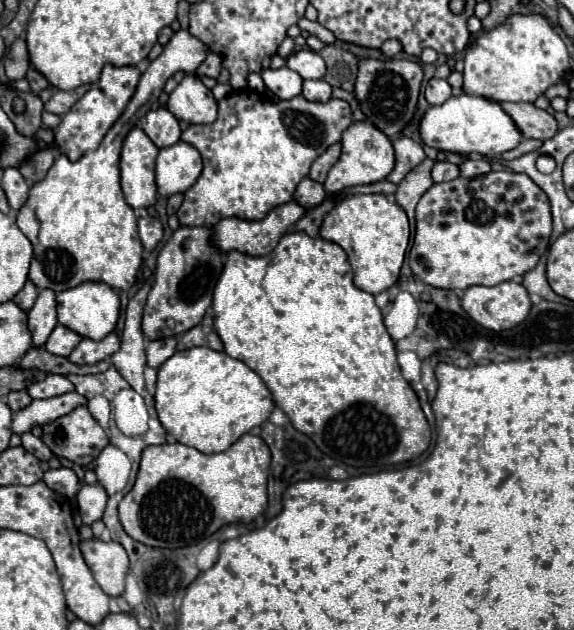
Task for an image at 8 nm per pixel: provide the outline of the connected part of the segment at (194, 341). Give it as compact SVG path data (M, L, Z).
M206 315L200 325L196 325L194 329L190 329L188 333L184 333L178 339L178 351L184 351L184 349L196 347L196 345L204 345L204 347L210 347L214 351L222 351L222 341L214 329L212 315Z

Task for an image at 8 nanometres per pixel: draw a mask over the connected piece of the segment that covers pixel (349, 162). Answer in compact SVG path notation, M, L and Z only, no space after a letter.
M354 121L344 133L342 133L342 155L338 163L330 169L328 179L324 181L326 193L338 193L352 185L366 185L386 179L394 169L394 147L390 139L372 125L372 121Z

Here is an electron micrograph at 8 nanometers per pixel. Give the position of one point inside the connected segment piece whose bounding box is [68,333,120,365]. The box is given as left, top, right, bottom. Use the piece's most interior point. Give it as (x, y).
(88, 351)

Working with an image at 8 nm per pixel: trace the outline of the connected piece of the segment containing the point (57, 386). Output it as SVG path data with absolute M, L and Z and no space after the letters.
M48 375L44 381L32 383L28 387L28 395L32 399L50 399L50 397L58 397L70 391L74 391L74 385L62 375Z

